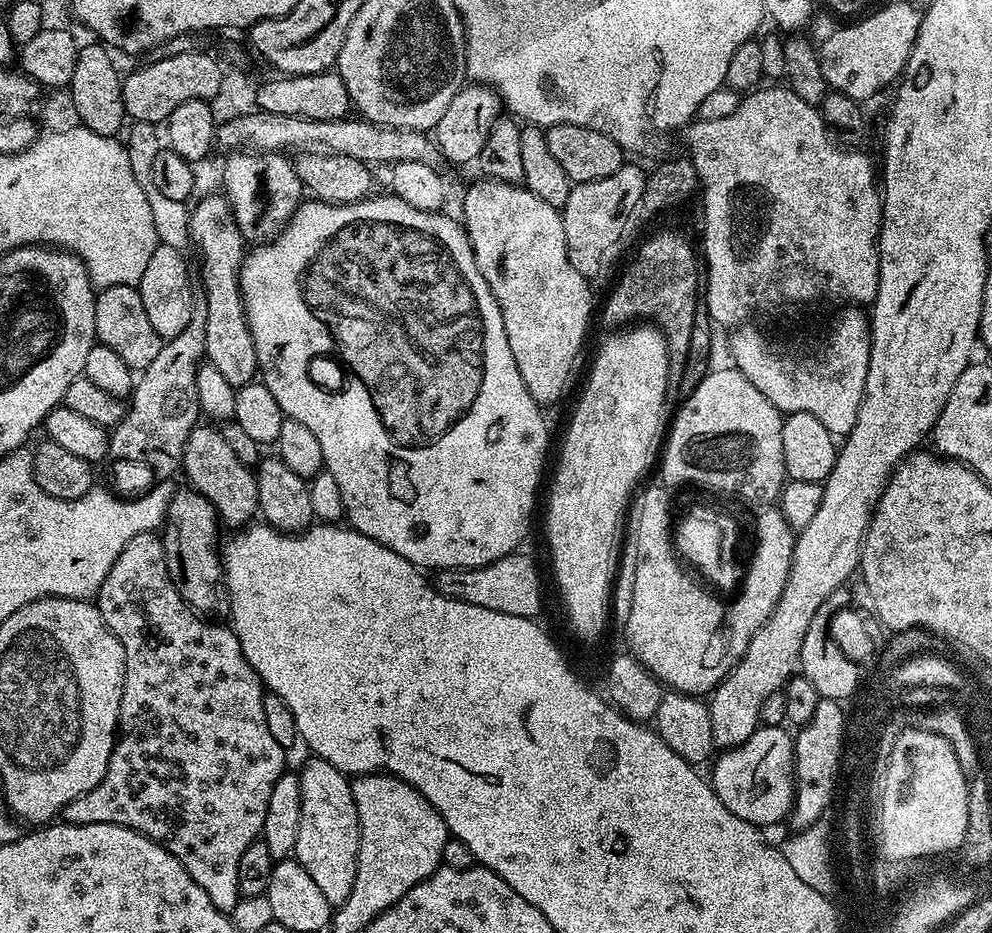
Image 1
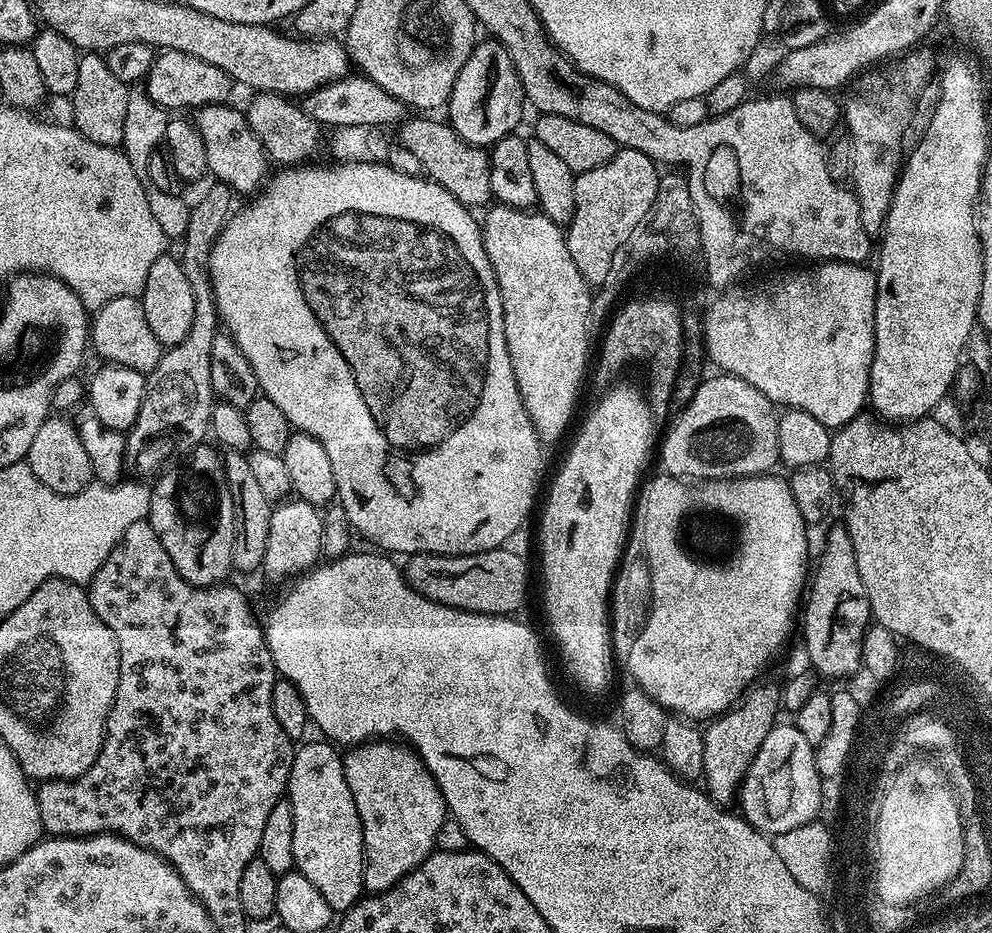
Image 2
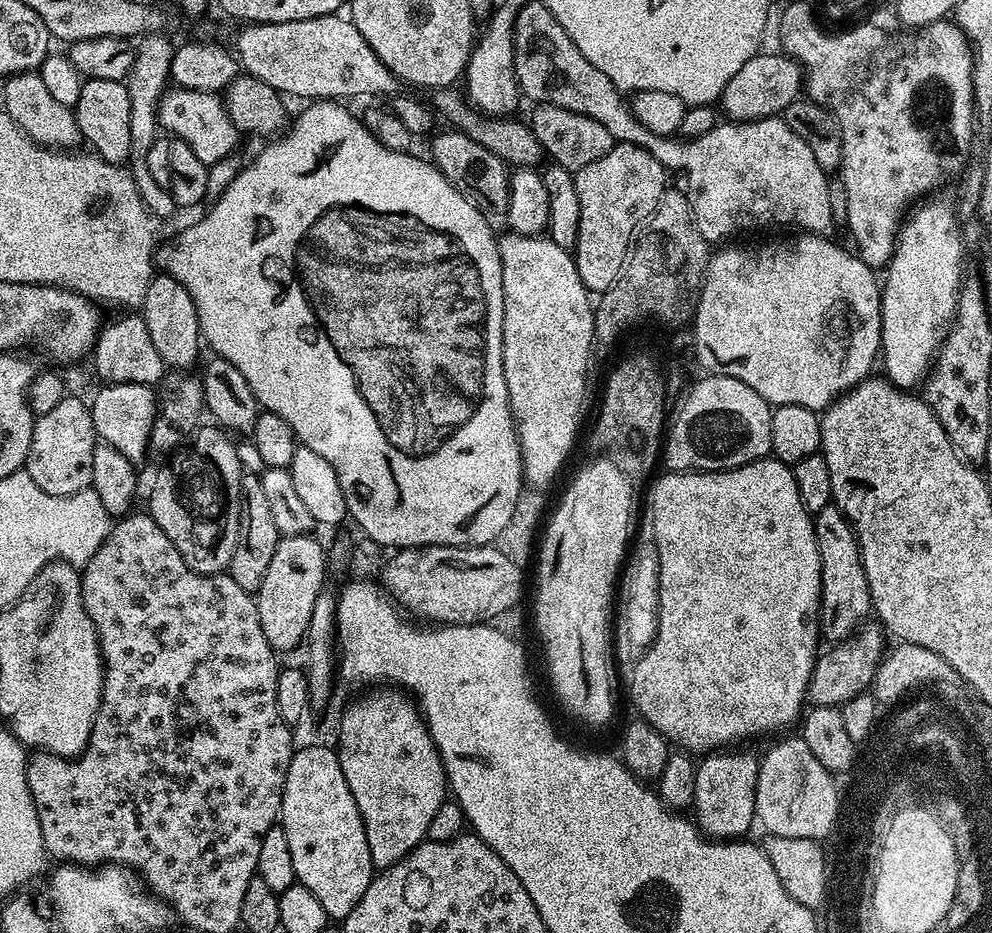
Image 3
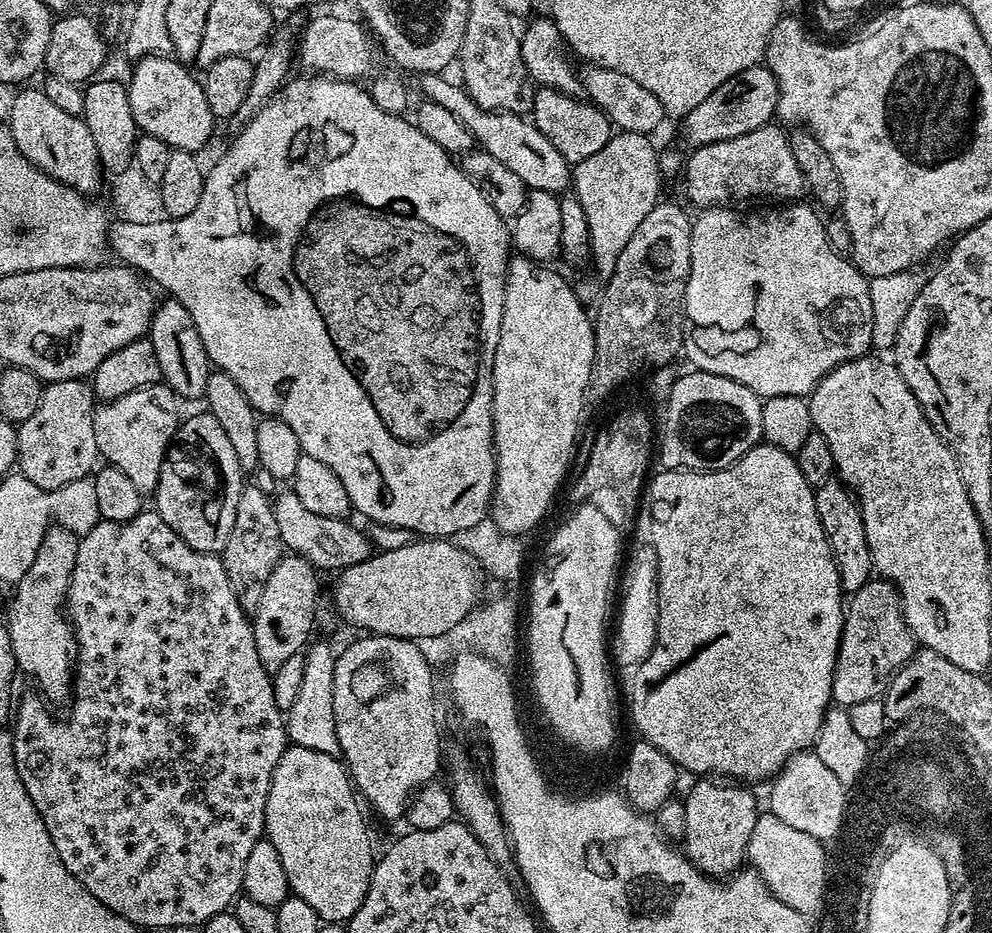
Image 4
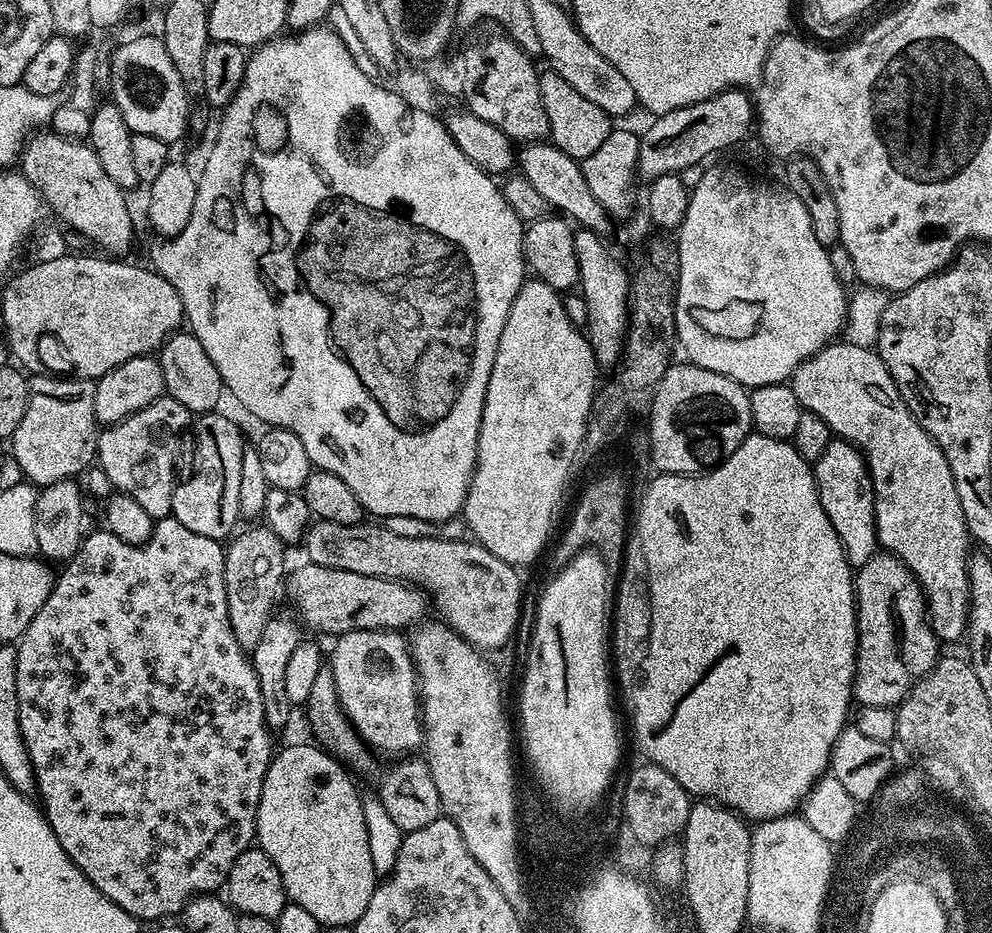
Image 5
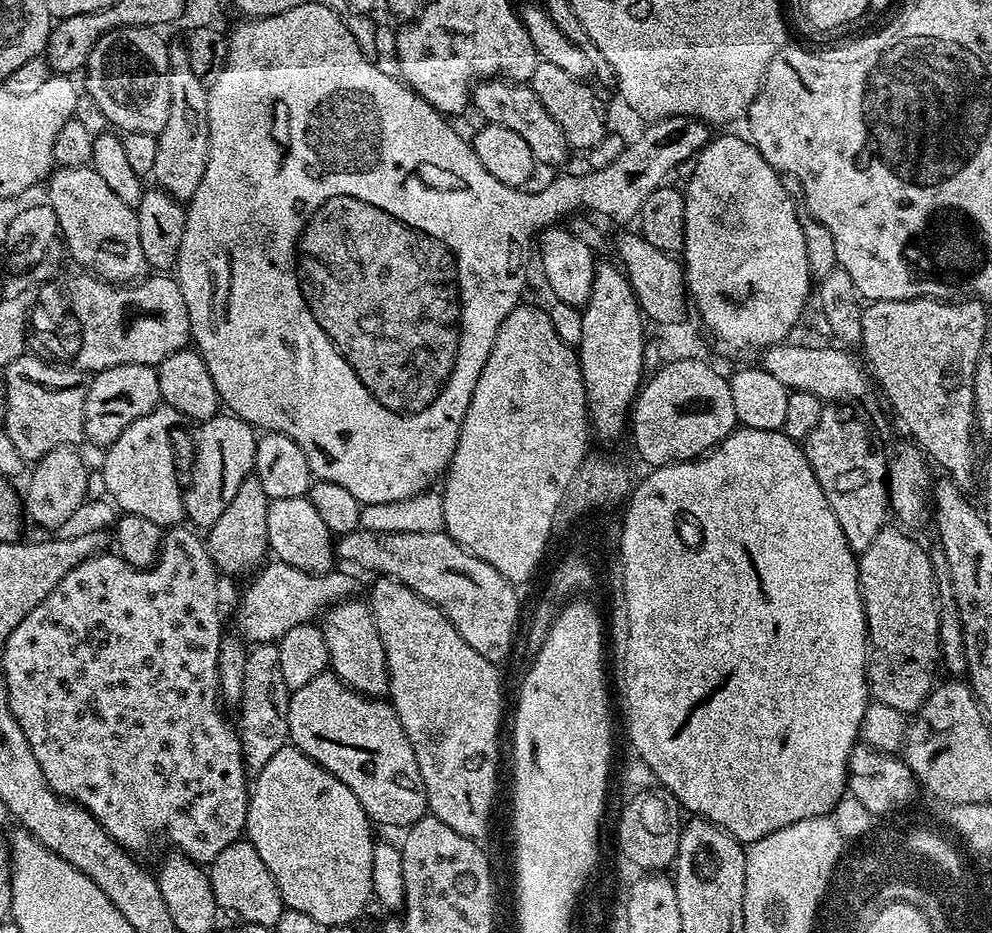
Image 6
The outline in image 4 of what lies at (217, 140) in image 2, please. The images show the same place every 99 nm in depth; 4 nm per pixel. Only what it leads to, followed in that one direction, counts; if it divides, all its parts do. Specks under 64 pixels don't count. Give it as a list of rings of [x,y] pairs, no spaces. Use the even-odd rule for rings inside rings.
[[[171,55],[163,56],[141,56],[135,61],[136,69],[132,72],[132,77],[126,80],[128,97],[130,98],[130,110],[134,110],[134,122],[137,129],[143,135],[162,138],[168,147],[178,152],[191,152],[200,154],[200,151],[208,144],[208,139],[212,136],[212,124],[214,117],[210,106],[206,102],[203,83],[196,80],[187,72],[185,65]]]

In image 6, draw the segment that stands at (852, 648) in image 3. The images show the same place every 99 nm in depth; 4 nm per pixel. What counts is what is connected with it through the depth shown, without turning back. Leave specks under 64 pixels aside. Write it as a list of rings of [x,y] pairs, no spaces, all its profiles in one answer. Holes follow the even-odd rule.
[[[900,526],[878,530],[874,542],[859,553],[860,597],[868,623],[868,691],[872,700],[912,714],[934,687],[936,666],[941,663],[939,605],[932,576],[929,549],[923,548]]]

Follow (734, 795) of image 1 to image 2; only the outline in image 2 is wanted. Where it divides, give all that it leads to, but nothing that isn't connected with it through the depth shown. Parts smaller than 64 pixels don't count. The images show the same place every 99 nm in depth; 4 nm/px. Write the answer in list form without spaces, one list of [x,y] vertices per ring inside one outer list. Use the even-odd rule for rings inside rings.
[[[777,723],[766,734],[758,754],[744,776],[738,793],[740,814],[748,824],[769,837],[797,829],[817,819],[816,806],[823,798],[820,772],[816,768],[815,747],[795,724]]]

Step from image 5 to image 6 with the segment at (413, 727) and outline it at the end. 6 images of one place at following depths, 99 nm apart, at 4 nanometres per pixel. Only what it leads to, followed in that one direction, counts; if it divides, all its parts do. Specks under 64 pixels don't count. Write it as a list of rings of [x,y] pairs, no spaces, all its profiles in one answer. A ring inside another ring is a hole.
[[[349,598],[341,603],[333,604],[323,613],[322,631],[328,647],[328,662],[337,678],[355,692],[380,698],[388,691],[386,650],[382,646],[378,626],[372,617],[372,609],[363,599],[356,599]]]

